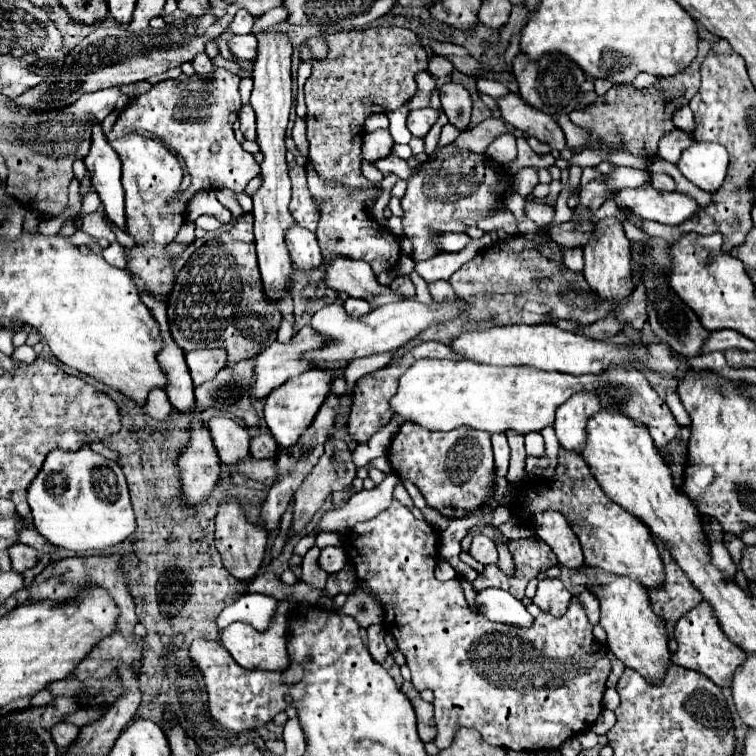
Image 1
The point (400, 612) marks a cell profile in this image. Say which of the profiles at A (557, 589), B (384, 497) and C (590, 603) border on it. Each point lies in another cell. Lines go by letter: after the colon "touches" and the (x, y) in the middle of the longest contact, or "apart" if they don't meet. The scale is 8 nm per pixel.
A: touches (560, 615)
B: touches (369, 518)
C: touches (584, 611)

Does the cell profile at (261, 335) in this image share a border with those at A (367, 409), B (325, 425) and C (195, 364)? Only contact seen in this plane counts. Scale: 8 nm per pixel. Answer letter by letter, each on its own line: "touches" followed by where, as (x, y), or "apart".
A: apart
B: apart
C: touches (211, 348)

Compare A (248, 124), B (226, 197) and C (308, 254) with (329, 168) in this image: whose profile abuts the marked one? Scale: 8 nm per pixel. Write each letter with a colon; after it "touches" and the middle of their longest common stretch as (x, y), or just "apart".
A: apart
B: apart
C: apart

